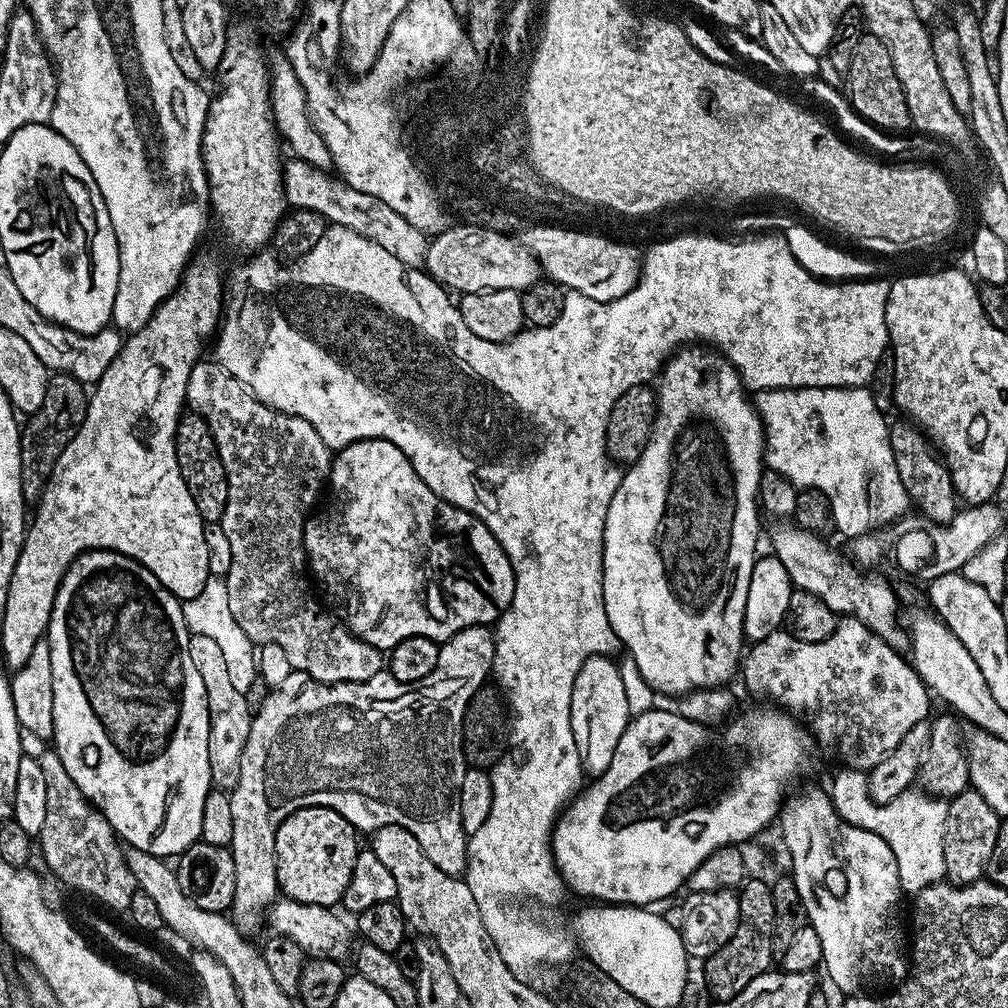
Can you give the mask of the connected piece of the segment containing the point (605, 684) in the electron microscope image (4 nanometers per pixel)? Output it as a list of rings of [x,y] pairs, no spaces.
[[[608,654],[588,658],[582,670],[578,670],[578,678],[574,678],[574,690],[570,694],[570,726],[574,730],[574,742],[584,761],[585,773],[592,778],[599,777],[610,766],[614,750],[618,750],[618,742],[630,719],[620,664],[612,659]]]

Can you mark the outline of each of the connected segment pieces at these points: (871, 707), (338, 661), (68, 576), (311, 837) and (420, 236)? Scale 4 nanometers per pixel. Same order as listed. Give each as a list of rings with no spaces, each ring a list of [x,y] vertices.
[[[844,618],[839,621],[834,630],[834,634],[830,634],[830,638],[826,638],[822,642],[802,642],[798,638],[794,638],[786,630],[781,630],[770,634],[766,638],[755,641],[747,649],[746,655],[742,660],[742,676],[744,672],[744,684],[756,696],[764,696],[765,701],[771,702],[793,714],[800,714],[804,711],[803,719],[806,721],[806,728],[809,733],[824,748],[829,748],[838,759],[850,768],[862,768],[870,770],[874,766],[878,766],[878,762],[882,762],[882,758],[890,750],[894,750],[894,746],[898,746],[898,742],[902,742],[902,738],[906,738],[906,734],[910,734],[910,730],[914,726],[918,726],[918,722],[928,720],[928,696],[930,697],[930,689],[925,684],[923,678],[916,673],[915,667],[907,659],[904,660],[897,649],[892,648],[885,642],[881,636],[875,636],[861,620],[855,618]]]
[[[201,359],[194,366],[194,370],[190,370],[190,382],[188,383],[188,395],[186,397],[189,405],[193,404],[195,411],[200,414],[209,414],[208,412],[216,412],[216,417],[211,417],[210,423],[218,433],[218,447],[220,449],[220,461],[224,467],[224,477],[228,479],[228,501],[226,502],[226,510],[224,516],[218,523],[224,527],[226,539],[230,541],[230,570],[226,577],[228,585],[228,601],[230,602],[230,614],[234,614],[234,622],[238,622],[238,626],[242,626],[242,630],[248,635],[253,645],[277,644],[282,646],[282,650],[286,650],[286,658],[290,658],[290,666],[297,672],[305,672],[310,678],[314,678],[323,684],[349,684],[350,682],[360,682],[374,678],[379,672],[385,671],[386,656],[383,651],[374,646],[370,646],[366,642],[362,642],[357,636],[352,635],[352,631],[347,628],[339,619],[336,620],[312,597],[312,588],[308,585],[308,572],[304,569],[304,519],[308,516],[308,511],[316,504],[316,499],[320,496],[320,487],[327,485],[330,480],[332,471],[333,453],[326,446],[326,442],[318,434],[318,430],[314,430],[314,426],[310,426],[310,422],[306,422],[297,416],[291,416],[285,412],[279,412],[273,408],[268,408],[257,397],[245,388],[242,382],[238,382],[238,378],[234,378],[223,366],[213,362],[211,359]]]
[[[94,548],[90,552],[82,552],[72,565],[64,572],[62,582],[58,586],[58,594],[54,598],[54,606],[52,607],[52,617],[48,623],[48,631],[46,639],[50,646],[50,670],[54,674],[54,734],[51,743],[54,745],[54,751],[58,754],[58,758],[62,758],[62,766],[66,766],[66,774],[70,774],[70,778],[74,778],[74,786],[84,784],[82,793],[88,800],[89,804],[100,812],[108,820],[109,826],[113,832],[127,847],[137,848],[151,856],[158,856],[162,838],[164,838],[164,818],[184,818],[184,816],[202,816],[202,814],[188,814],[188,808],[176,808],[176,806],[206,806],[206,798],[209,792],[213,791],[212,775],[210,774],[210,718],[208,717],[208,695],[206,694],[206,686],[202,686],[202,674],[198,674],[198,666],[194,666],[194,658],[190,658],[190,642],[188,627],[184,621],[184,610],[181,601],[177,600],[167,588],[162,586],[162,582],[158,582],[158,578],[146,566],[142,566],[136,560],[131,560],[129,556],[124,556],[120,552],[113,552],[107,548]]]
[[[299,808],[282,826],[276,835],[276,861],[280,892],[287,899],[323,908],[339,905],[344,891],[350,886],[350,876],[358,845],[358,833],[342,814],[329,808]]]
[[[292,158],[289,161],[289,164],[287,161],[283,165],[284,194],[293,209],[314,210],[322,214],[329,225],[346,226],[346,230],[354,230],[354,234],[362,234],[370,238],[370,242],[378,242],[382,250],[390,250],[390,254],[394,254],[394,258],[398,258],[406,266],[423,265],[424,256],[428,253],[429,237],[410,226],[410,222],[402,218],[402,214],[396,214],[378,198],[354,190],[353,186],[345,184],[342,179],[329,174],[325,169],[315,168],[305,160]]]

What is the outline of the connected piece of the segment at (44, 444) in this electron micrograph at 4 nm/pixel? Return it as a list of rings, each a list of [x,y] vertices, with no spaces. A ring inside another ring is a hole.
[[[65,372],[49,375],[46,398],[42,398],[42,406],[38,406],[38,410],[27,417],[28,425],[26,423],[23,425],[20,434],[25,497],[39,497],[45,481],[52,473],[54,462],[58,460],[62,450],[74,438],[74,434],[86,418],[89,395],[89,389],[78,378]]]

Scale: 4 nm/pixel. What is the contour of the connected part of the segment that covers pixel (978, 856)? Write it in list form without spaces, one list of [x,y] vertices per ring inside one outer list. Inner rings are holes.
[[[965,790],[951,797],[948,805],[948,821],[944,831],[946,876],[958,885],[975,884],[989,871],[994,846],[998,842],[1001,817],[988,805],[986,798],[975,790]]]

